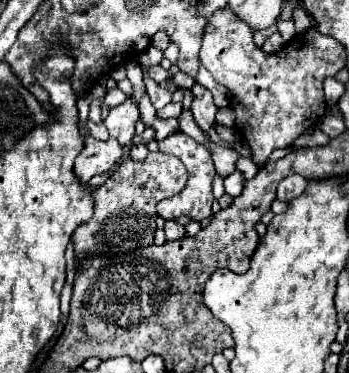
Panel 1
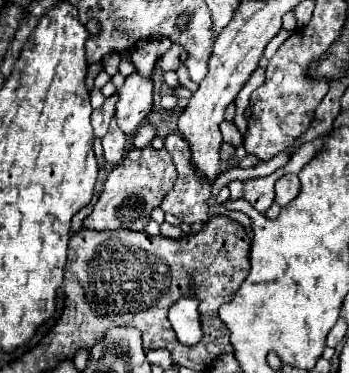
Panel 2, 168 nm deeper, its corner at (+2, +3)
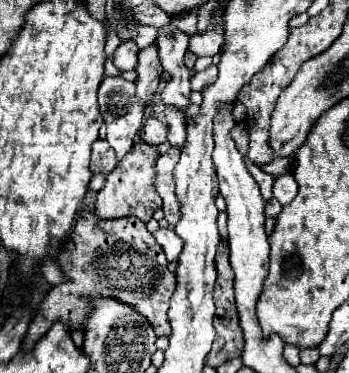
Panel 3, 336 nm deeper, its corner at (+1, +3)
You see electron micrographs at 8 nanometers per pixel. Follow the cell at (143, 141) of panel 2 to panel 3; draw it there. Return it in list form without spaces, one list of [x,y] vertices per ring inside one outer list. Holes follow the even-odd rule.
[[[155,115],[147,117],[143,127],[141,127],[139,139],[143,143],[149,143],[149,145],[159,145],[159,143],[167,141],[167,125],[159,117],[155,117]]]

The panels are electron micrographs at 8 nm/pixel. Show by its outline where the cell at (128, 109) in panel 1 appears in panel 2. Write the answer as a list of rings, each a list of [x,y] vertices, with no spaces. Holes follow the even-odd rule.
[[[132,73],[126,77],[126,83],[118,91],[118,97],[120,101],[116,103],[116,121],[124,133],[134,133],[136,127],[154,111],[154,81],[140,77],[140,73]]]

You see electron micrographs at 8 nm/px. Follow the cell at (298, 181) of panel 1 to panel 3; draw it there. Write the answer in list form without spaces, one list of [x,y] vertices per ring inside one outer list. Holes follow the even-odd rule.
[[[285,173],[281,177],[275,179],[275,185],[273,185],[273,195],[275,199],[281,203],[281,205],[287,205],[295,199],[297,195],[297,181],[291,173]]]

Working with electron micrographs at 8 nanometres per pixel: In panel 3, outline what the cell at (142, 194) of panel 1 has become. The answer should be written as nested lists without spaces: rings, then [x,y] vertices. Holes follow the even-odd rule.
[[[135,141],[133,149],[117,163],[117,167],[109,173],[103,189],[97,193],[95,215],[99,219],[121,219],[121,217],[137,217],[147,223],[153,213],[161,207],[161,197],[155,191],[155,165],[159,151],[153,145],[145,145],[143,141]]]

